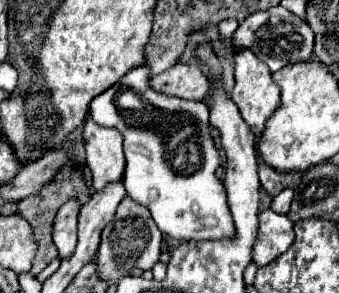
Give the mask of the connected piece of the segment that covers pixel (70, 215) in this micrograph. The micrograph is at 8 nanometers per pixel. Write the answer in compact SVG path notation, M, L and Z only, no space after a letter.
M75 199L67 201L57 217L55 217L55 227L53 227L53 243L59 249L59 257L65 259L75 251L75 243L77 243L77 219L79 219L79 211L81 211L81 203Z

